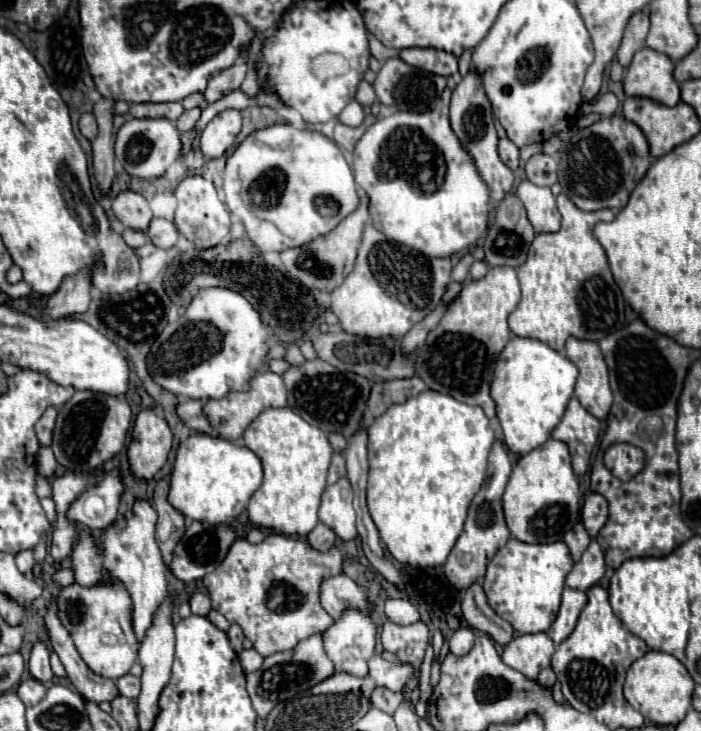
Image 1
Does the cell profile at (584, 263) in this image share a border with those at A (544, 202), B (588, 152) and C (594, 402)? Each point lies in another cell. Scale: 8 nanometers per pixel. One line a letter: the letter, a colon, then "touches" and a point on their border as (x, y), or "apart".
A: touches (561, 219)
B: touches (581, 208)
C: touches (577, 338)

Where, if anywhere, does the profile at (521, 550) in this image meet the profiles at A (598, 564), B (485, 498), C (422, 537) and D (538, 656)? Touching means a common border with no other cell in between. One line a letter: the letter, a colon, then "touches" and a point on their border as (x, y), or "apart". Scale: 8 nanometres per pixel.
A: touches (568, 573)
B: touches (493, 556)
C: apart
D: touches (531, 632)

